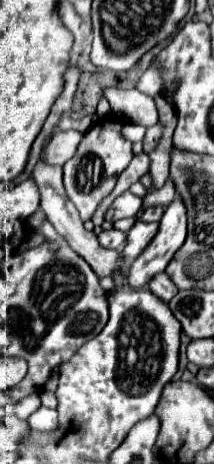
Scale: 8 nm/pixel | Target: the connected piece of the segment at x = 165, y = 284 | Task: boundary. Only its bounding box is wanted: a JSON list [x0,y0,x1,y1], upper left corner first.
[148,274,178,302]

